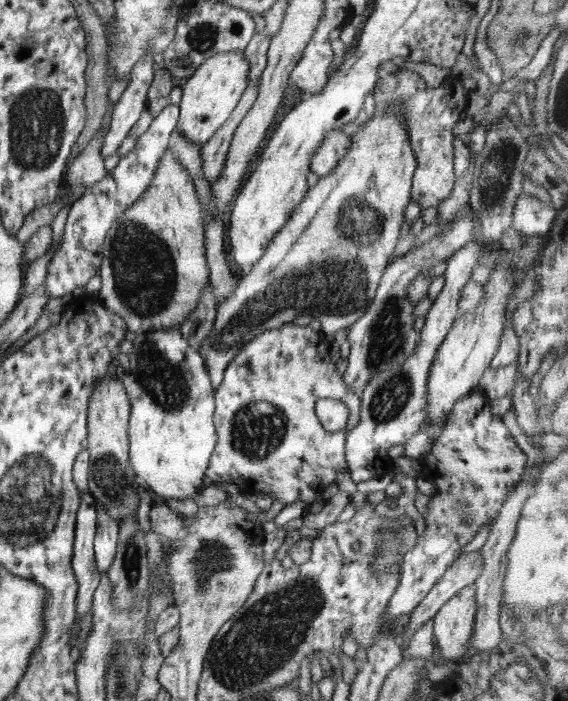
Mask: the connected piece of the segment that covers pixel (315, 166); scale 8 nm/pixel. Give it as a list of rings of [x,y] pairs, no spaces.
[[[330,130],[326,133],[326,139],[322,139],[318,151],[314,151],[310,159],[310,171],[319,177],[329,175],[344,158],[352,140],[340,130]]]

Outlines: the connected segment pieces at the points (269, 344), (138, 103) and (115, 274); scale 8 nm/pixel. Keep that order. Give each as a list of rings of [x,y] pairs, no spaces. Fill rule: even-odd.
[[[287,323],[284,326],[280,326],[280,328],[266,330],[266,332],[258,334],[258,336],[254,336],[252,340],[244,343],[244,348],[242,348],[237,356],[228,364],[220,386],[214,391],[215,411],[213,414],[213,423],[216,429],[216,435],[218,435],[218,440],[216,440],[216,446],[214,446],[210,464],[208,464],[205,472],[205,476],[209,481],[236,484],[243,493],[260,489],[268,490],[270,491],[269,494],[273,494],[275,498],[279,499],[278,502],[284,504],[284,507],[292,505],[297,501],[307,503],[311,506],[315,500],[324,496],[324,488],[329,484],[336,483],[336,475],[338,475],[340,471],[348,471],[348,464],[345,458],[346,432],[351,431],[358,424],[361,401],[359,397],[355,397],[354,392],[350,391],[350,387],[346,385],[344,377],[336,372],[336,366],[334,362],[332,362],[332,356],[330,356],[330,347],[331,340],[321,332],[312,331],[309,325],[294,325],[293,323]],[[318,399],[334,399],[344,402],[346,406],[350,406],[347,426],[344,427],[342,431],[332,433],[324,429],[315,412],[316,401],[318,401]]]
[[[152,50],[146,51],[148,54],[132,68],[131,80],[122,92],[118,106],[114,107],[110,128],[100,148],[104,159],[118,150],[124,137],[146,110],[147,92],[154,78]]]
[[[167,147],[148,189],[114,220],[105,237],[98,299],[126,321],[128,330],[170,330],[197,308],[209,281],[200,210],[188,169]]]

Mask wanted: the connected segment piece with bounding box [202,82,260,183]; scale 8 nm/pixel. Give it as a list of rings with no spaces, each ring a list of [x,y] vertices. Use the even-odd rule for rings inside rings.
[[[248,82],[246,90],[228,120],[216,130],[212,138],[202,147],[202,174],[204,174],[202,178],[206,182],[213,183],[220,177],[220,173],[226,165],[228,149],[234,138],[234,133],[244,115],[250,110],[252,103],[256,100],[258,90],[260,90],[260,82],[258,84]]]

